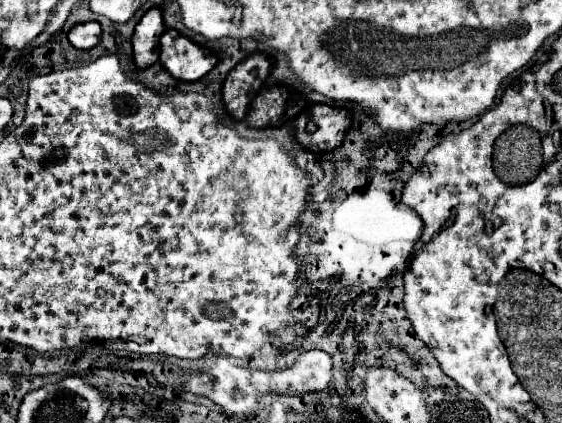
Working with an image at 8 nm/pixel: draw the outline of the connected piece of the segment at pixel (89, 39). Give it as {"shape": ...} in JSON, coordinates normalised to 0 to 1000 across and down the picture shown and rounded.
{"shape":[[[148,52],[123,71],[123,99],[141,118],[158,118],[173,109],[180,95],[180,57],[176,52]]]}

